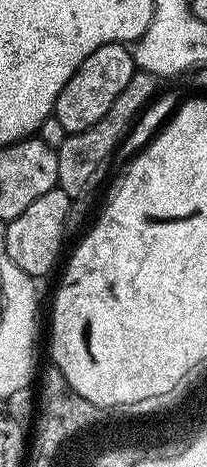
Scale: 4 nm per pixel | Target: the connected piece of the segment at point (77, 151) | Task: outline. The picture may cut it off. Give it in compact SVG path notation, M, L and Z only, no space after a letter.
M135 72L131 80L127 80L127 88L115 96L115 104L107 108L107 113L103 115L103 120L91 124L91 128L83 128L83 132L66 134L57 152L57 186L67 192L71 200L81 198L101 177L105 174L105 169L109 166L109 161L113 158L113 153L117 150L117 145L121 142L121 137L125 134L129 122L137 118L137 113L148 104L153 98L159 86L158 79L153 75L144 72Z

